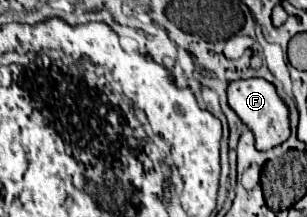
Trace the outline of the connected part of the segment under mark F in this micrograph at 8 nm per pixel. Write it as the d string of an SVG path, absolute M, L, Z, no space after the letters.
M240 79L240 81L230 81L226 87L228 93L228 105L230 109L242 119L242 123L254 133L256 139L256 149L258 151L268 151L280 143L284 143L290 137L290 125L288 125L288 107L284 101L278 97L276 89L272 83L266 79Z

